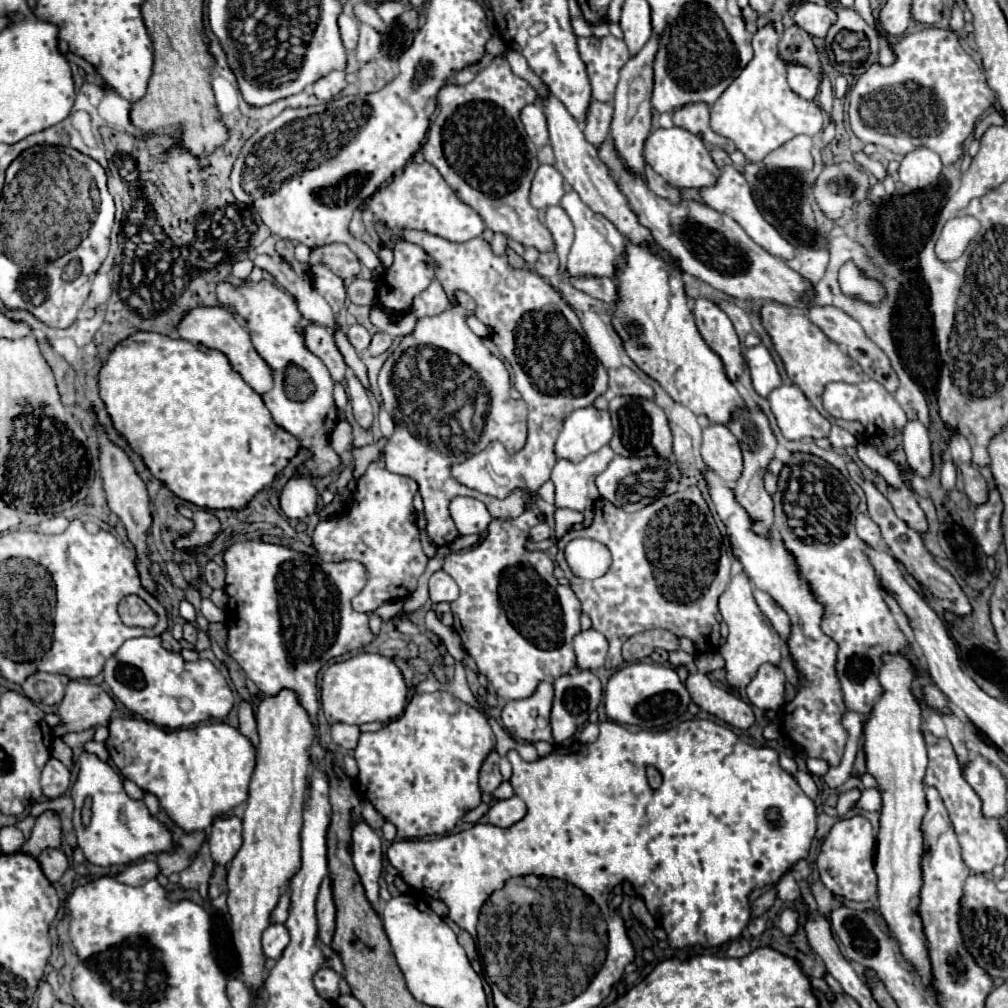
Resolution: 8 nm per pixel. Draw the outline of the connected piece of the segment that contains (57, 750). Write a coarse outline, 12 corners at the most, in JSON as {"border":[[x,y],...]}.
{"border":[[60,738],[52,744],[52,756],[72,766],[72,750]]}

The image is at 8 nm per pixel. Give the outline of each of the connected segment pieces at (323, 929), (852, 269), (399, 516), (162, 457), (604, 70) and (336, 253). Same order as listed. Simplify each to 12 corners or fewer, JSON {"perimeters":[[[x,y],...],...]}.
{"perimeters":[[[330,876],[322,880],[316,916],[320,940],[330,944],[334,936],[334,900]],[[852,262],[840,268],[840,286],[848,296],[872,304],[884,288],[866,278]],[[372,462],[346,518],[320,520],[324,562],[356,560],[372,612],[406,600],[426,568],[418,484]],[[136,332],[100,370],[180,500],[242,510],[298,454],[228,358]],[[578,38],[592,98],[610,102],[630,60],[624,40]],[[346,244],[312,248],[308,264],[324,264],[342,280],[360,272]]]}

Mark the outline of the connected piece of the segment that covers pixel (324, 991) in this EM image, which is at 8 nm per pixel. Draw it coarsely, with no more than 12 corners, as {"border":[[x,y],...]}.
{"border":[[322,966],[312,980],[322,998],[338,998],[338,976]]}

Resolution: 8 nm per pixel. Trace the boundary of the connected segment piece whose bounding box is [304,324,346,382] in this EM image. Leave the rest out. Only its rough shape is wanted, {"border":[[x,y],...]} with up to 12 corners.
{"border":[[310,324],[304,340],[330,370],[344,380],[346,364],[328,328]]}

